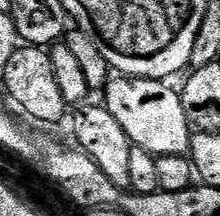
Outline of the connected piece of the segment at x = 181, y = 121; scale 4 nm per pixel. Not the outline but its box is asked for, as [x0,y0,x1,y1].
[104,76,192,156]

